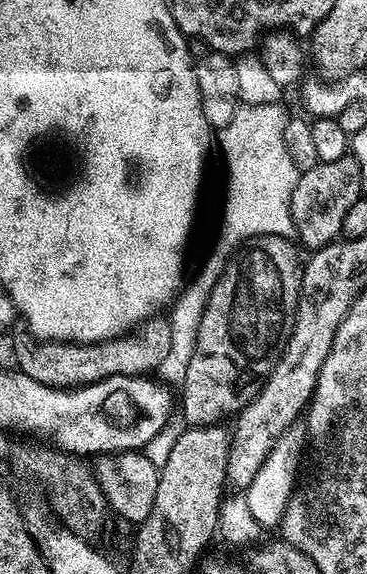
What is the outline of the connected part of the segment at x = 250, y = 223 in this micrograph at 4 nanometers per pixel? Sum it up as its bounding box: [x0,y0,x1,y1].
[157,103,301,384]

